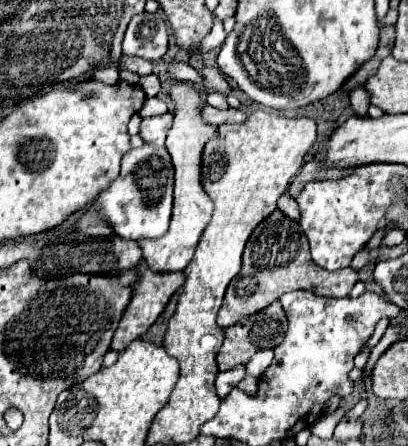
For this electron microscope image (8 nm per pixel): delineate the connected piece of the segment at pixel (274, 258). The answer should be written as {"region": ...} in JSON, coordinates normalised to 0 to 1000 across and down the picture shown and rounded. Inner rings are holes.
{"region":[[[672,471],[657,489],[647,489],[623,520],[613,525],[598,574],[593,574],[593,605],[554,646],[549,682],[534,695],[534,726],[544,735],[569,731],[583,722],[583,713],[603,704],[623,704],[632,695],[647,695],[657,682],[681,673],[696,655],[716,650],[760,650],[784,664],[853,664],[868,637],[877,632],[877,605],[863,596],[824,610],[804,610],[784,596],[775,596],[760,578],[755,538],[745,534],[745,520],[735,516],[725,493],[711,493],[686,471]]]}

